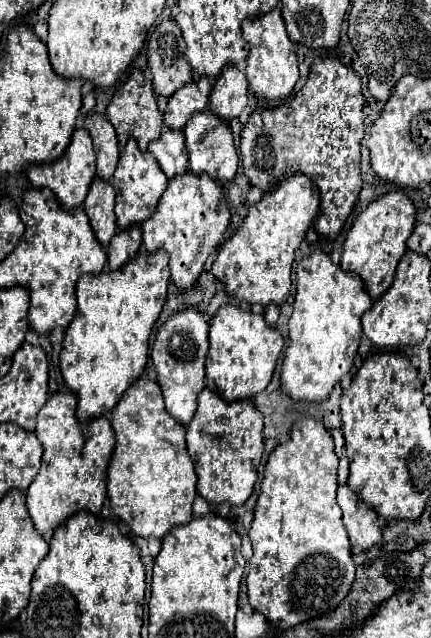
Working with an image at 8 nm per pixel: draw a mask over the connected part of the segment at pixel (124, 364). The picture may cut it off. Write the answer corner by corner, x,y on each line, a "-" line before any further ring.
166,252
136,254
118,270
80,276
78,310
64,332
60,352
60,370
68,388
78,396
76,416
80,420
108,414
122,392
142,374
148,362
152,326
166,302
168,282

